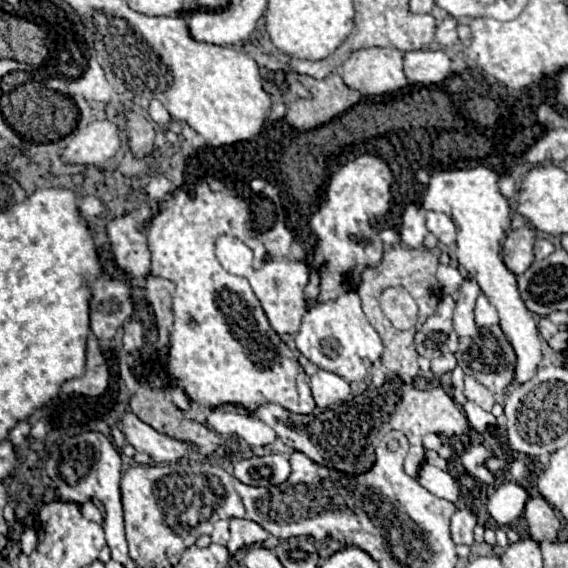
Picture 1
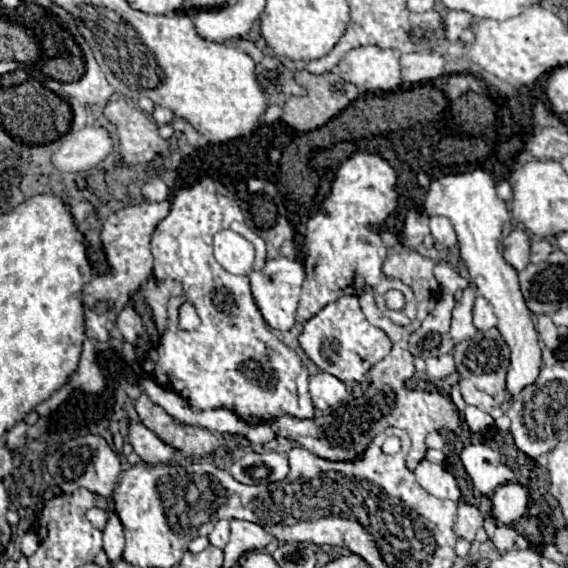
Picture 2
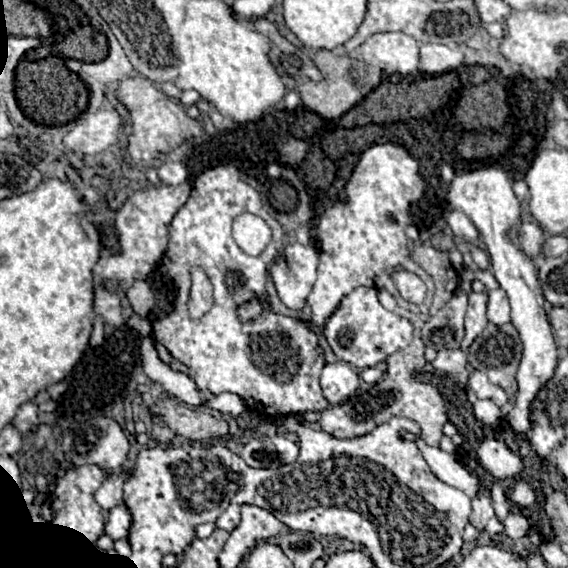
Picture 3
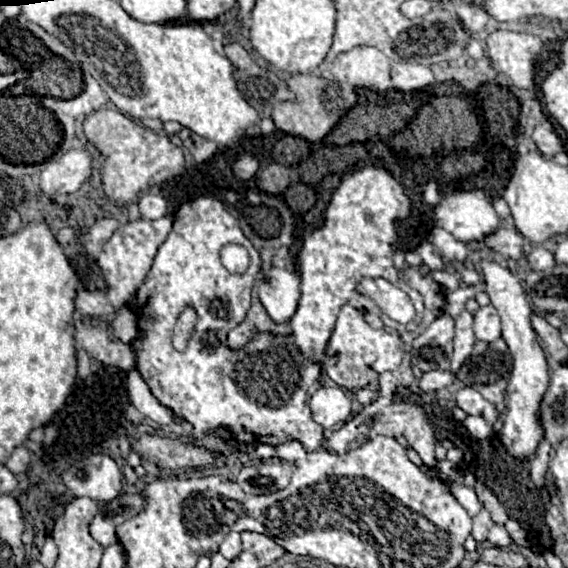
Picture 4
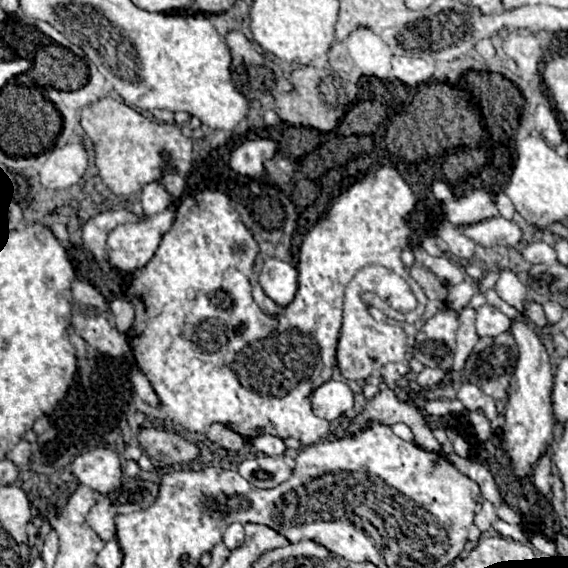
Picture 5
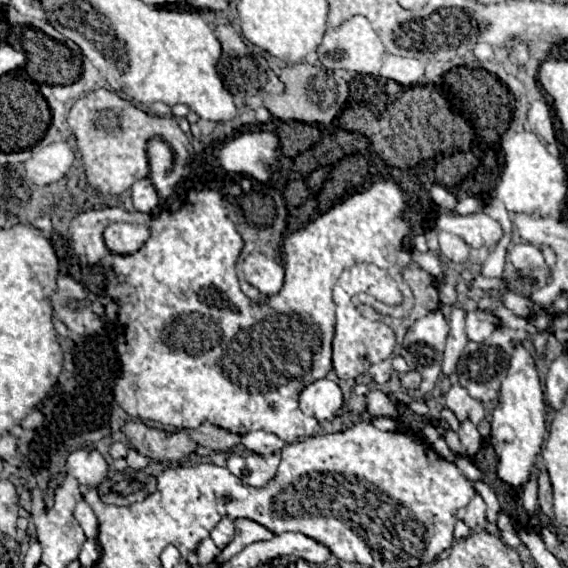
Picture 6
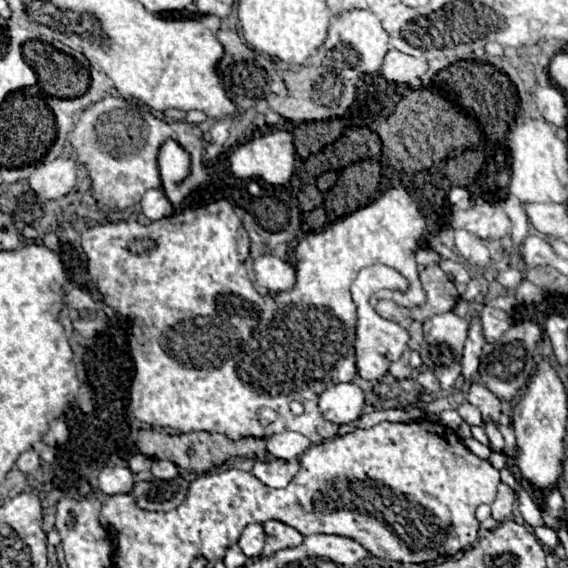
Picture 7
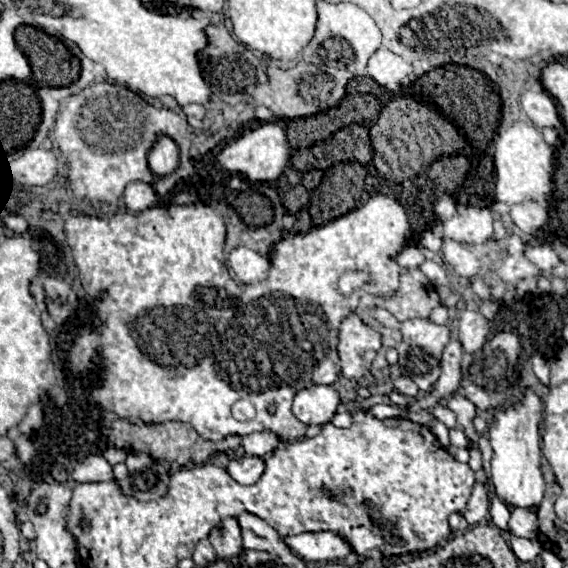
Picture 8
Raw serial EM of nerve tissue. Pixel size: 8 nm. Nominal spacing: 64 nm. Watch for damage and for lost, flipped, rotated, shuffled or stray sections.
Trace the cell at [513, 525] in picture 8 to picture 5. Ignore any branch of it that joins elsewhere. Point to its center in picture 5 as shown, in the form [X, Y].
[542, 469]

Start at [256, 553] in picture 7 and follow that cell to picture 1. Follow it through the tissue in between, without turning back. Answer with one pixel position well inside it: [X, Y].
[221, 528]

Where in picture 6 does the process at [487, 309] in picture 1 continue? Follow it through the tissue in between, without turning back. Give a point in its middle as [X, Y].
[480, 325]

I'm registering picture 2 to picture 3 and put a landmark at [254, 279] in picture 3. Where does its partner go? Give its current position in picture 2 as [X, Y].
[237, 295]

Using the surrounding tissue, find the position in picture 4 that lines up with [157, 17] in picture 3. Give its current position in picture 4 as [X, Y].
[131, 50]

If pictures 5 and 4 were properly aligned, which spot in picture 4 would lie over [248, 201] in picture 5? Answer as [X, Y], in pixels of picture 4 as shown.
[243, 209]

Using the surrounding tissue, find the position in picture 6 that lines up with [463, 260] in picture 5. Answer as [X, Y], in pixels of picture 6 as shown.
[455, 260]

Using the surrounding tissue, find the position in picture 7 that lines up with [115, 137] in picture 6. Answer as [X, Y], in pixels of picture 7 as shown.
[126, 147]

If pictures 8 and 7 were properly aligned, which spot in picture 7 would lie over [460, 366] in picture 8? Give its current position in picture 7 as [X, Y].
[481, 361]

